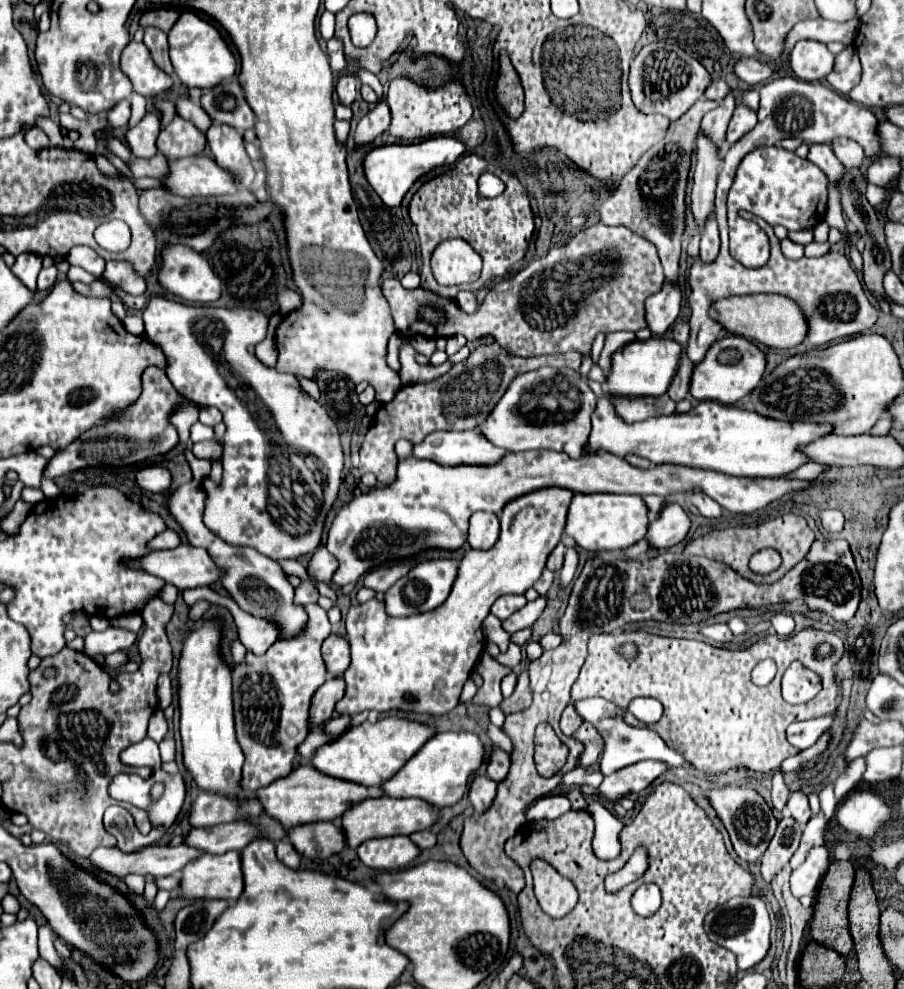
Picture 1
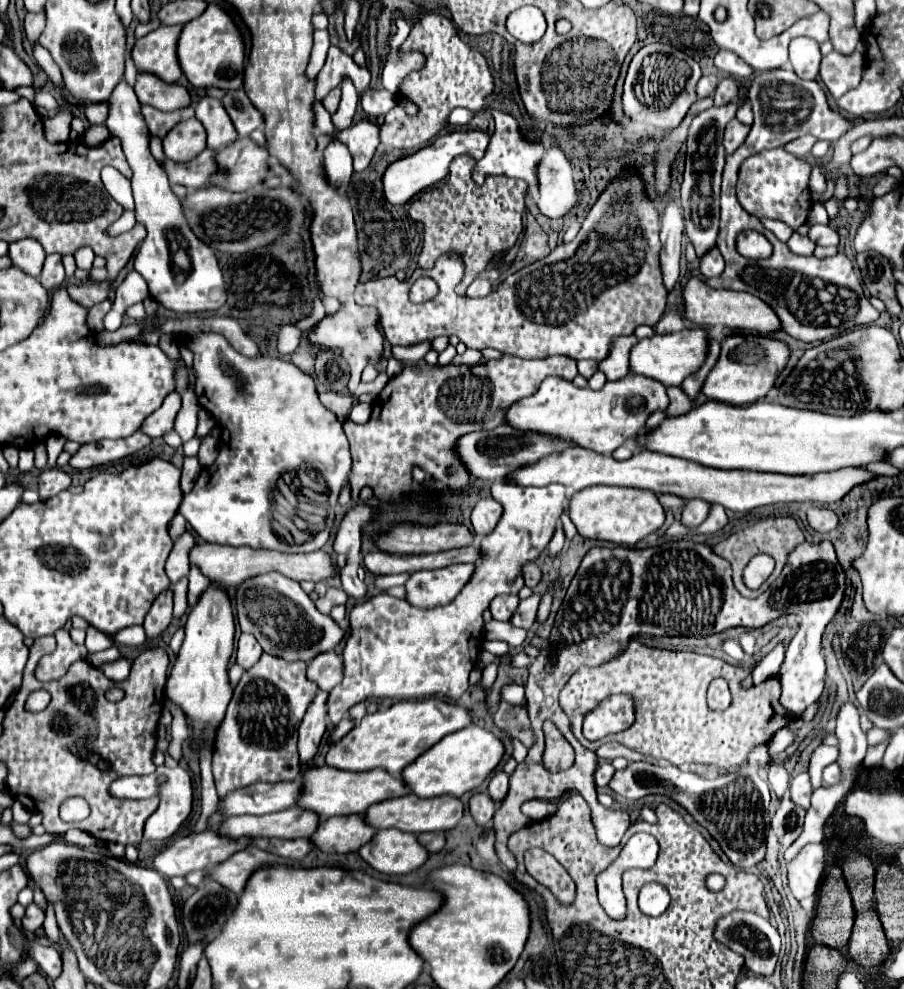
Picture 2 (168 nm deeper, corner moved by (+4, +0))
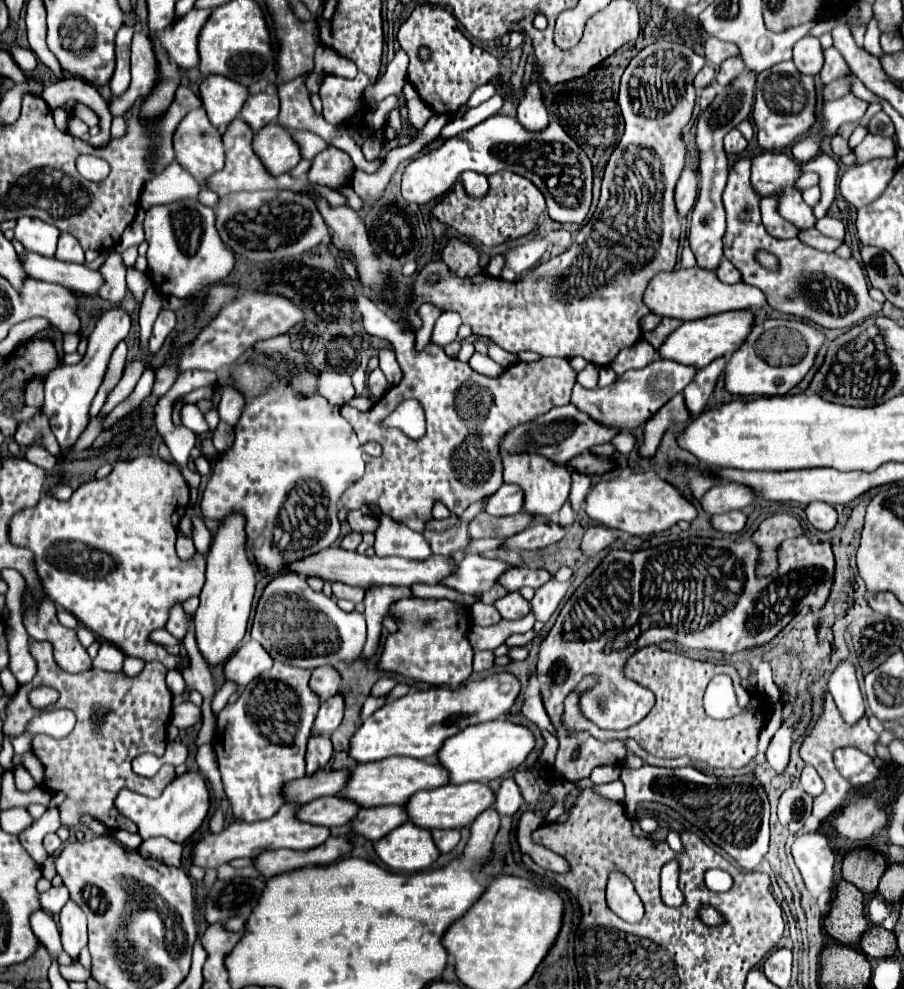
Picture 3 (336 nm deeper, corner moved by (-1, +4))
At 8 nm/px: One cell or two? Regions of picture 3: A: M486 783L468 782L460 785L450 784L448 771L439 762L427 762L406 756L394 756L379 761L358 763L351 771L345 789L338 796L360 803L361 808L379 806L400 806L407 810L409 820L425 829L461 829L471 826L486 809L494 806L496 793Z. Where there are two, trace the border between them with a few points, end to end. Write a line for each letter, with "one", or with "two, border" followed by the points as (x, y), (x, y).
A: two, border (449, 784), (415, 792), (404, 808)

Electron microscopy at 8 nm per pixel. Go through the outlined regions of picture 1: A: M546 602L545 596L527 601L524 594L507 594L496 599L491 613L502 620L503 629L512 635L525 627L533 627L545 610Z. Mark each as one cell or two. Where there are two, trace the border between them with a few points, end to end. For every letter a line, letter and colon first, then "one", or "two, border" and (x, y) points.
A: two, border (527, 602), (514, 612), (502, 622)

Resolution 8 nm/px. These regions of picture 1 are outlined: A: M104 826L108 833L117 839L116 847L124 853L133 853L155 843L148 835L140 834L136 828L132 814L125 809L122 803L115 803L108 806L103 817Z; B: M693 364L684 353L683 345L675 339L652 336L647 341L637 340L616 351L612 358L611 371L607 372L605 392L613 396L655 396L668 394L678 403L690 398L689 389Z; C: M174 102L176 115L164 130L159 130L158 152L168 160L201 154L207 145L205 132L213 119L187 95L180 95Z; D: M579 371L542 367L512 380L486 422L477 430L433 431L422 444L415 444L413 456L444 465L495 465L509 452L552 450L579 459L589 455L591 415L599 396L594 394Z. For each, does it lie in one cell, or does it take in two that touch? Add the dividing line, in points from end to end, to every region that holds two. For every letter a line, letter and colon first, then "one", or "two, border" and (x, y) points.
A: one
B: two, border (684, 353), (679, 360), (678, 369), (667, 388), (667, 393)
C: two, border (176, 115), (178, 114), (191, 120), (204, 132)
D: two, border (478, 428), (495, 446), (501, 446), (508, 452)

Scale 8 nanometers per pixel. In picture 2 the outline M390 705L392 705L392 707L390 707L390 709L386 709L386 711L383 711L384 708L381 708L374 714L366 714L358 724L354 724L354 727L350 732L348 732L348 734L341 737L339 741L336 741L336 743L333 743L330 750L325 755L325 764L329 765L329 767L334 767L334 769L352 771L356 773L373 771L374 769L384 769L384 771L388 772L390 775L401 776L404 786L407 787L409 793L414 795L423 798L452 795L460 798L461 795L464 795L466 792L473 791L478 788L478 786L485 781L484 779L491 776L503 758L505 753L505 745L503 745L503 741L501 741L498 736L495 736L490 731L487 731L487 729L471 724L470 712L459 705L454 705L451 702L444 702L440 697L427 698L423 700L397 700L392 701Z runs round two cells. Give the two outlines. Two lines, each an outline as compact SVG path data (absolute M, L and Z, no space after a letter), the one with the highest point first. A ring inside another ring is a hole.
M440 697L397 700L390 705L392 707L386 711L381 708L374 714L366 714L348 734L333 743L325 755L325 764L334 769L356 773L384 769L390 775L401 776L404 767L420 758L432 745L471 724L467 709L444 702Z
M468 724L467 727L446 735L424 751L420 758L417 758L404 767L401 773L404 786L409 793L423 797L432 798L442 795L461 797L468 791L478 788L484 779L491 776L497 769L498 764L504 755L503 741L487 729L478 725Z

